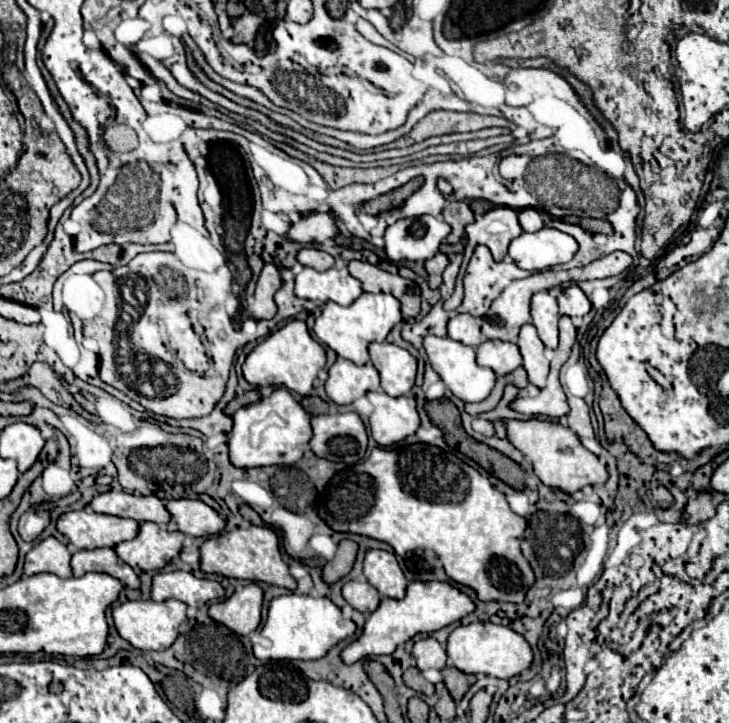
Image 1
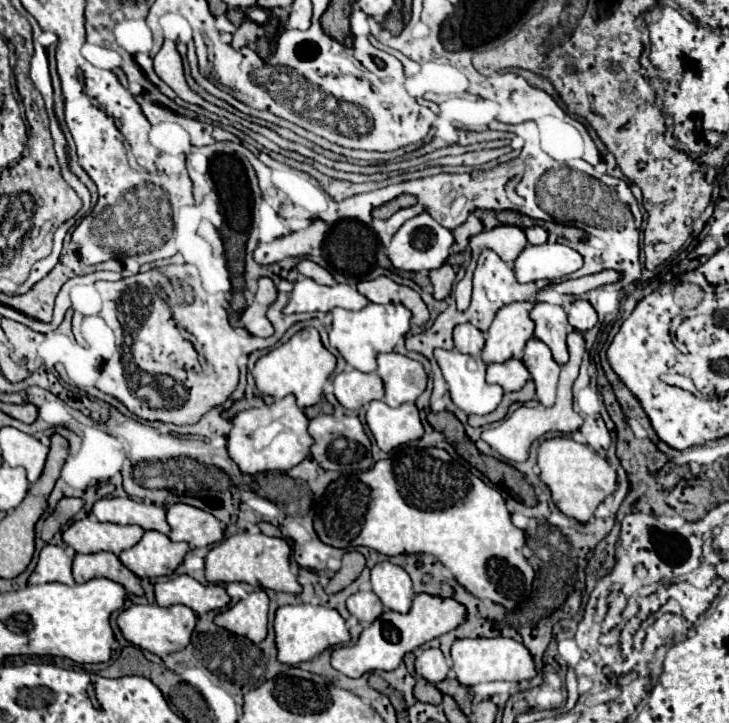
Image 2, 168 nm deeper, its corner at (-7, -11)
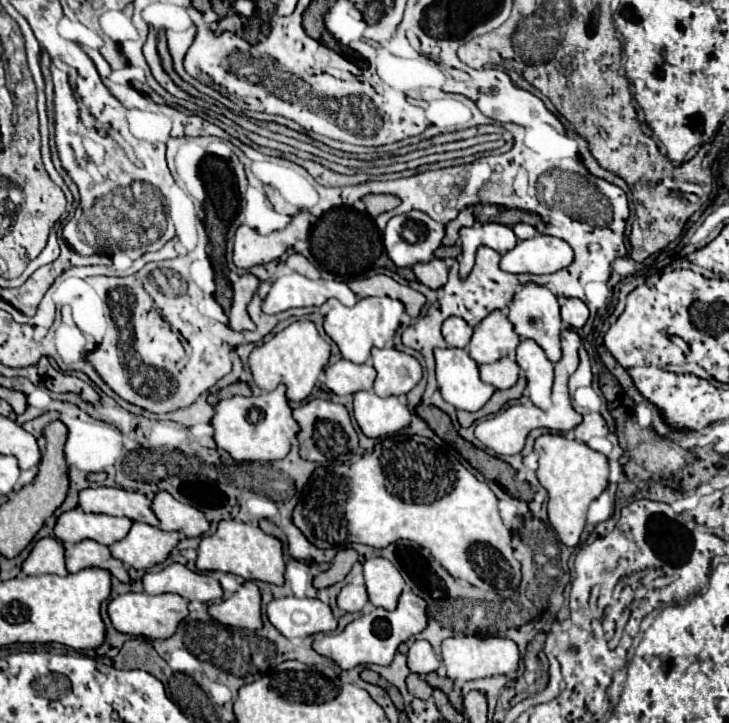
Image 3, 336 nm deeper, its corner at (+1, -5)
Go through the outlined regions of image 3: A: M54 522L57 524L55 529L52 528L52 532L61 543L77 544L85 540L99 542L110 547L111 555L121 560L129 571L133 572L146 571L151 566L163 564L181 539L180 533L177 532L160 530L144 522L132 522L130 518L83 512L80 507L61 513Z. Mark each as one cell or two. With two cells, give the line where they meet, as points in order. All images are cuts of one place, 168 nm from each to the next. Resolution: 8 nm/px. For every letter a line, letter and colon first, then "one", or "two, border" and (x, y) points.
A: two, border (133, 522), (128, 532), (109, 546)

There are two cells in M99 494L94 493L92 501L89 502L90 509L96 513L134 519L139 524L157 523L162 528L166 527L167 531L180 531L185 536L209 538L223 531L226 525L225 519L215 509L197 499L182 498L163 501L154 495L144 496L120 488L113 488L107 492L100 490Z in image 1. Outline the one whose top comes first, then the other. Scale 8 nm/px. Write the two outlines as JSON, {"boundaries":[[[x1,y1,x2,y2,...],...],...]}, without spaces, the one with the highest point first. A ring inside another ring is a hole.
{"boundaries":[[[113,488,107,492,102,490,94,493,89,507,96,513,130,518,142,524,157,523,162,528,168,526,171,515,165,502,154,495,144,496]],[[197,499,165,500,171,518,167,531,180,531,185,536,209,538,223,531,226,522,220,514]]]}

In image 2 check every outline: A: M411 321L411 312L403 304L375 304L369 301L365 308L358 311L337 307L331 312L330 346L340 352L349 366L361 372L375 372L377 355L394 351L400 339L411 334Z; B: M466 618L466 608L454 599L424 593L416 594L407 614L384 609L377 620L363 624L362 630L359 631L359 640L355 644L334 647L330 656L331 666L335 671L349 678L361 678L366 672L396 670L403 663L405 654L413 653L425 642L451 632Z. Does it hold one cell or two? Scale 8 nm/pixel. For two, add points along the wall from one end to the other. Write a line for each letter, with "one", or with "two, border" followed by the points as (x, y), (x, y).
A: one
B: one

